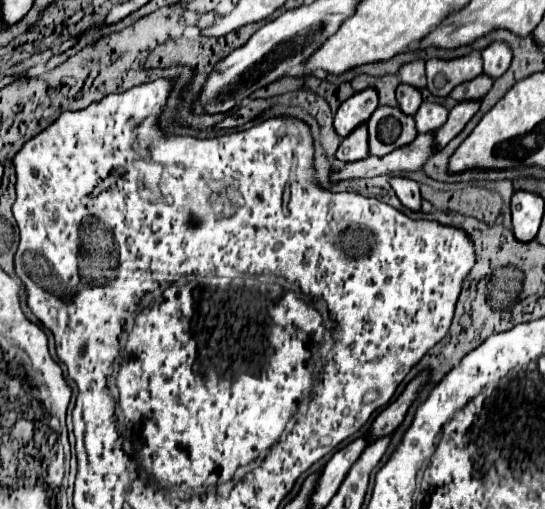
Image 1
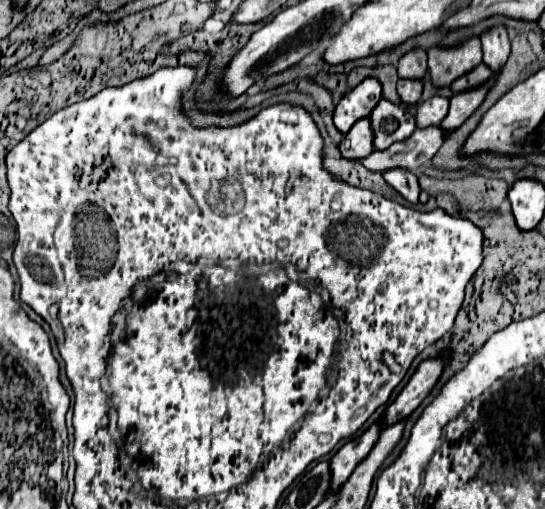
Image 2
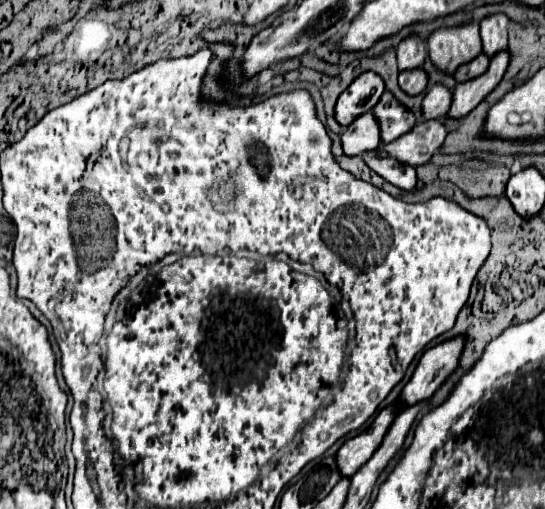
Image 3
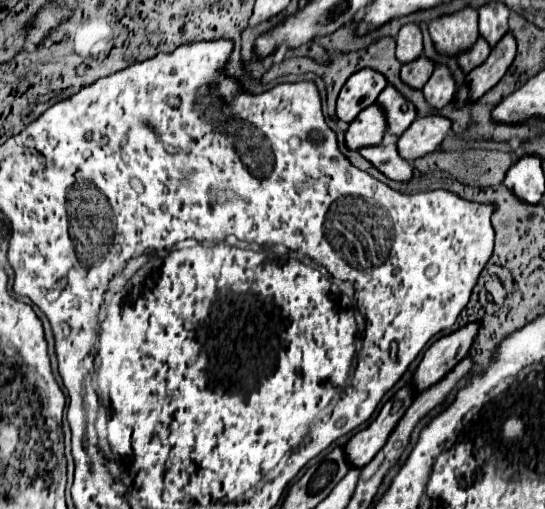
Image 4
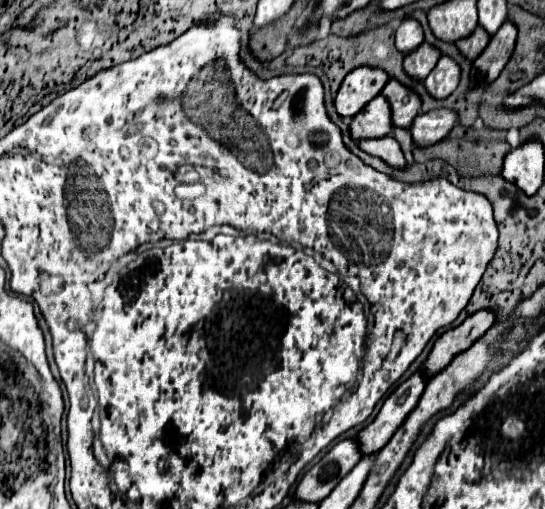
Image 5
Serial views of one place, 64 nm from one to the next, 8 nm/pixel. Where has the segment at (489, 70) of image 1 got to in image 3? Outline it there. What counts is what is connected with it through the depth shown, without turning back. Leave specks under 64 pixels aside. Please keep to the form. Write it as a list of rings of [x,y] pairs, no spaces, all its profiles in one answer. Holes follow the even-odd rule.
[[[504,12],[486,16],[480,20],[480,36],[482,36],[482,50],[488,56],[500,52],[500,48],[508,46],[508,18]]]

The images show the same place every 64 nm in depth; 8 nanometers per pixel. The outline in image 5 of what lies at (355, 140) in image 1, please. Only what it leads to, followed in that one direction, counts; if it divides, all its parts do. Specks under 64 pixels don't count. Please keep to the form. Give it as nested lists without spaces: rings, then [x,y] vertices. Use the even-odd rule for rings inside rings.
[[[382,94],[376,100],[370,100],[352,120],[350,132],[354,140],[370,138],[370,136],[386,136],[392,130],[392,110],[388,100]]]

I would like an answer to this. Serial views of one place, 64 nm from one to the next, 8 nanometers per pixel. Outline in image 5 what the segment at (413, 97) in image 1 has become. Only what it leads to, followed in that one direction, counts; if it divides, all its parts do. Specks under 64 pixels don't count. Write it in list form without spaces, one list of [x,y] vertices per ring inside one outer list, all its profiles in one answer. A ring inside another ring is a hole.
[[[422,42],[420,48],[412,50],[404,58],[404,70],[418,80],[424,80],[428,72],[436,66],[436,60],[440,58],[440,50],[428,42]]]

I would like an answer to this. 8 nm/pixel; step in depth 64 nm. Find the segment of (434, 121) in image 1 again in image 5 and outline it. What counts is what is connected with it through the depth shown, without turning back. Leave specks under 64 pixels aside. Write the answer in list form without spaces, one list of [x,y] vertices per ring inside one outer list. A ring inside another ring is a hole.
[[[442,56],[438,60],[438,64],[434,66],[434,70],[426,76],[424,86],[430,92],[430,96],[446,98],[460,84],[460,74],[462,74],[460,64],[454,58],[450,58],[450,56]]]

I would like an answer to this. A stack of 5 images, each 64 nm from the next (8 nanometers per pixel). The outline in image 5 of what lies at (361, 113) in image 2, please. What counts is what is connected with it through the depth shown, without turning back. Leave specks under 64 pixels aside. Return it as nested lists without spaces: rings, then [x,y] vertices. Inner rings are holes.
[[[362,66],[344,78],[336,94],[336,110],[340,116],[356,116],[374,96],[378,96],[388,82],[388,74],[380,68]]]

